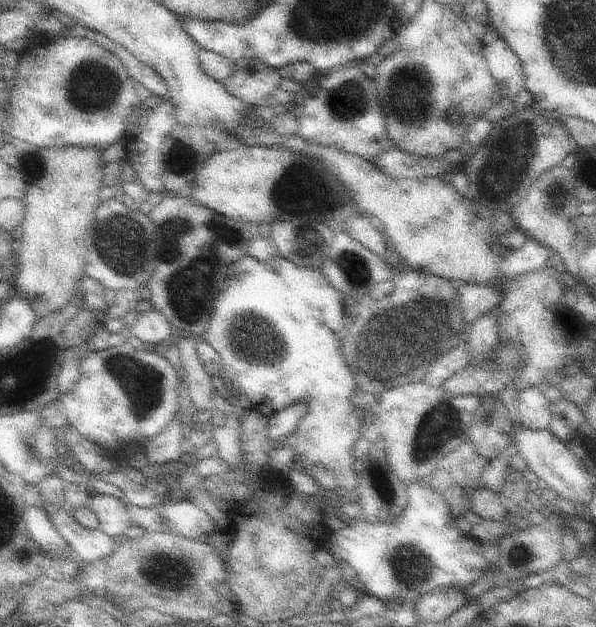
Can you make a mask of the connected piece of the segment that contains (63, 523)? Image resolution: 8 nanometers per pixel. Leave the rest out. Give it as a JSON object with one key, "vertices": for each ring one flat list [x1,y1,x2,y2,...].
{"vertices":[[42,505,42,507,44,513,50,517,52,527,66,541,66,545,80,559,82,565,108,557,120,545,120,539,112,539,100,529,84,529,62,507,56,505]]}

